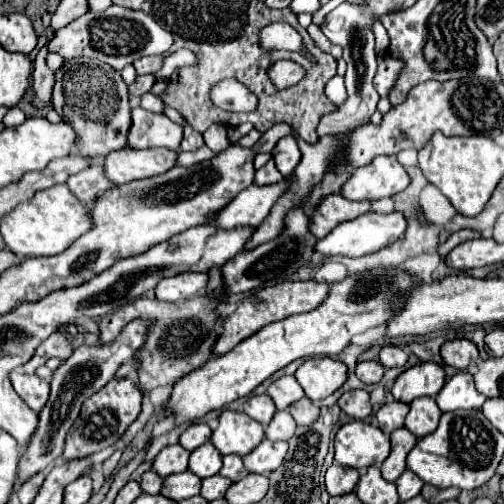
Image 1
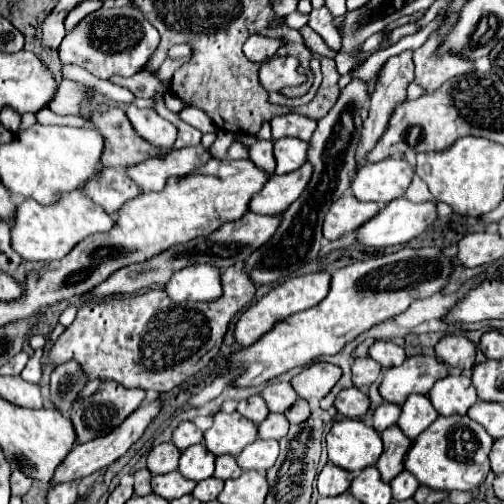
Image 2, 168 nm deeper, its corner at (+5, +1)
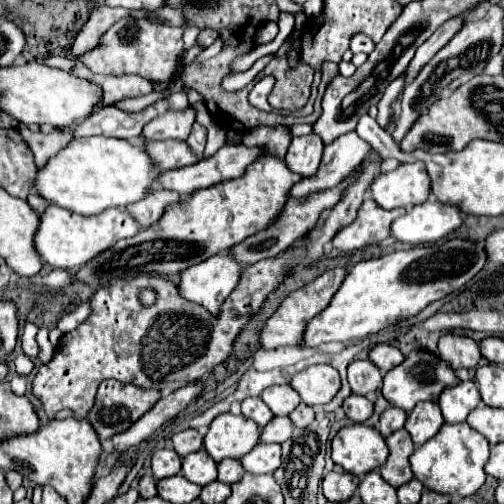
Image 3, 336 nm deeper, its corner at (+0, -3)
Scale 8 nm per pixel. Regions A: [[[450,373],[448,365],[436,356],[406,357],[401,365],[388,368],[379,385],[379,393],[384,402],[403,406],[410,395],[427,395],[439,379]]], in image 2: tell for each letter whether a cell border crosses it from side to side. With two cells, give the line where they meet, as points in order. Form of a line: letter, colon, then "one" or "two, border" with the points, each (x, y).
A: one

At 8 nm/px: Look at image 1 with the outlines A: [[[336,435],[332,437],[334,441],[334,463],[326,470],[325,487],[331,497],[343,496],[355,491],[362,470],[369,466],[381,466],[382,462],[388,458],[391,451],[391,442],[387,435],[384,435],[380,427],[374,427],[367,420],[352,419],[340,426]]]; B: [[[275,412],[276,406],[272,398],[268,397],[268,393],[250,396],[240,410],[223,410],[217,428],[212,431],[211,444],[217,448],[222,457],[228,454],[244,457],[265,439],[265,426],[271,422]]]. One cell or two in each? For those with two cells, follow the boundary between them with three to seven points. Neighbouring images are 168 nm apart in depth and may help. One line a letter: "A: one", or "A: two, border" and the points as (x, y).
A: two, border (335, 461), (349, 467), (354, 467), (360, 472)
B: two, border (241, 408), (252, 418), (264, 426)

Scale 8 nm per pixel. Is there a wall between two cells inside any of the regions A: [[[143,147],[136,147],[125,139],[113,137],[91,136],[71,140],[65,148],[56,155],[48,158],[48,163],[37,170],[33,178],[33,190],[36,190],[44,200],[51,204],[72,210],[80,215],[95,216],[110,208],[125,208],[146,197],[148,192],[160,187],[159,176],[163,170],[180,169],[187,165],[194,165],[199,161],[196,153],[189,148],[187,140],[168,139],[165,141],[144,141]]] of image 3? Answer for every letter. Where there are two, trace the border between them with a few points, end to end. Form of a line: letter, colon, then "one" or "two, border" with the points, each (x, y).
A: two, border (144, 145), (149, 157), (163, 169)

